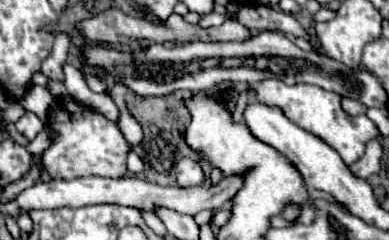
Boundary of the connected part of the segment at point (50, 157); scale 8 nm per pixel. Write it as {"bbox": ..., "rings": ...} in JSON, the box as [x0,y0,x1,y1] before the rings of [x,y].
{"bbox":[41,98,129,180],"rings":[[[61,98],[61,108],[51,118],[51,130],[55,132],[53,146],[43,152],[41,164],[51,174],[51,178],[71,180],[79,176],[111,176],[121,178],[127,172],[127,152],[129,142],[123,138],[119,126],[91,108],[77,106],[73,100]]]}

